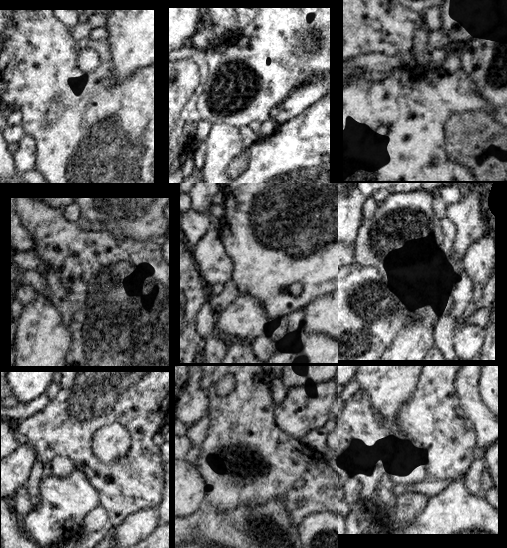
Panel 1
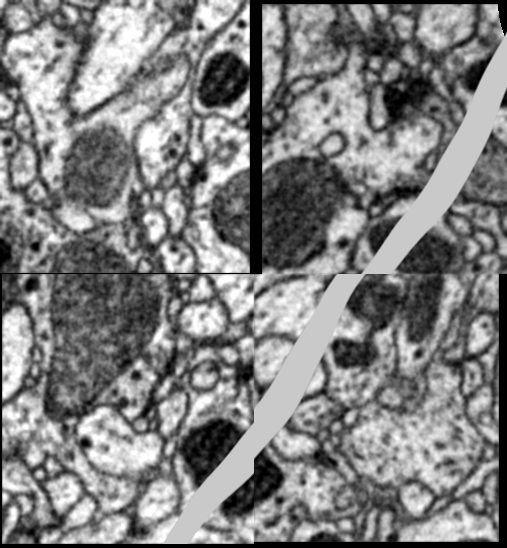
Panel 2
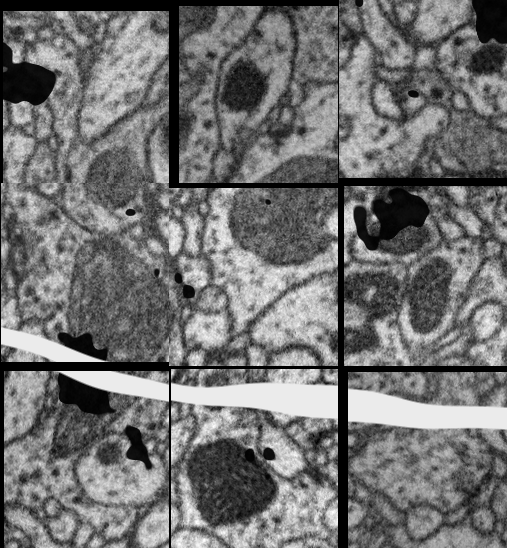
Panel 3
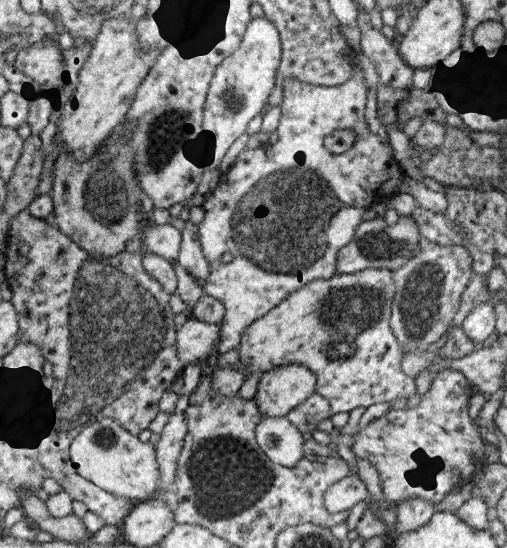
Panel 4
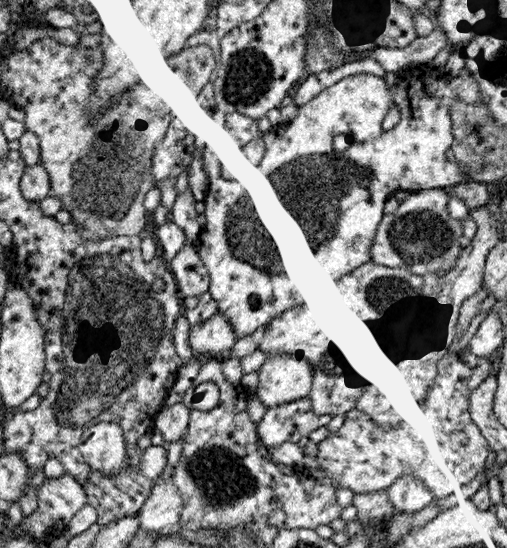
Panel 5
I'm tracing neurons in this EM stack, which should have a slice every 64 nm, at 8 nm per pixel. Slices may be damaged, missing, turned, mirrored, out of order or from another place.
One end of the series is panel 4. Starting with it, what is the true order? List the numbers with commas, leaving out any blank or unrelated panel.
4, 3, 2, 5, 1

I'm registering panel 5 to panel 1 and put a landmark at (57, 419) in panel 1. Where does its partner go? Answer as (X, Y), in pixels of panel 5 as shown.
(51, 418)

